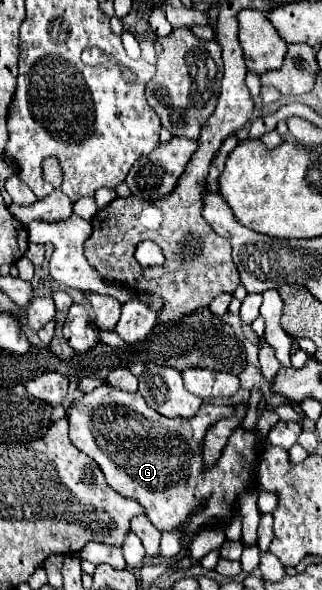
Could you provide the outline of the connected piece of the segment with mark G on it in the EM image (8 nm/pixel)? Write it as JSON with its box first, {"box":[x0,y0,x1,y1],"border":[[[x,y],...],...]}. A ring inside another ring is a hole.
{"box":[66,384,280,550],"border":[[[104,384],[78,398],[66,410],[66,418],[70,424],[72,444],[102,468],[108,484],[118,494],[140,502],[146,508],[146,516],[160,532],[168,532],[182,524],[204,500],[202,508],[192,516],[192,522],[186,528],[182,548],[186,550],[192,532],[200,526],[226,524],[236,512],[238,492],[256,486],[256,436],[266,436],[268,430],[280,420],[278,414],[264,410],[254,432],[236,428],[220,460],[212,468],[206,468],[202,462],[202,440],[206,430],[216,420],[226,418],[232,412],[234,406],[204,404],[192,418],[166,418],[146,406],[140,392],[130,394]]]}

